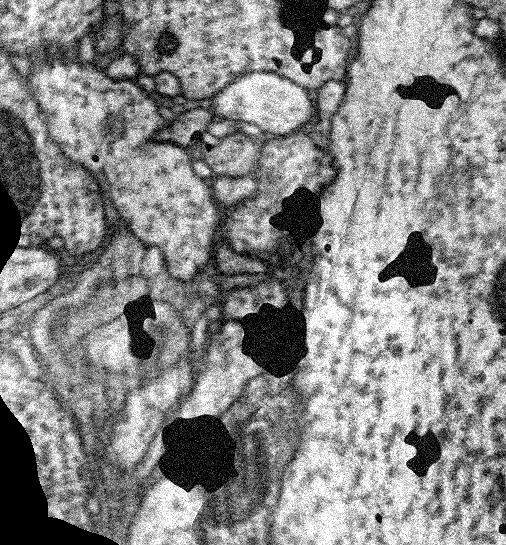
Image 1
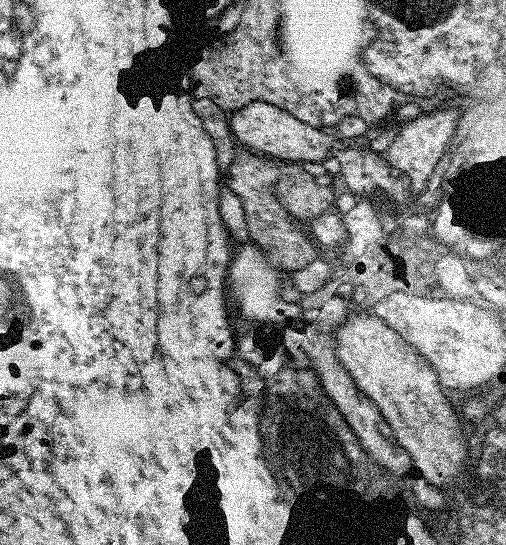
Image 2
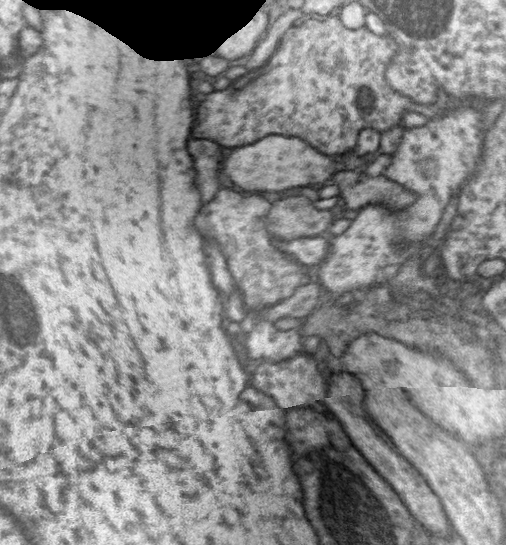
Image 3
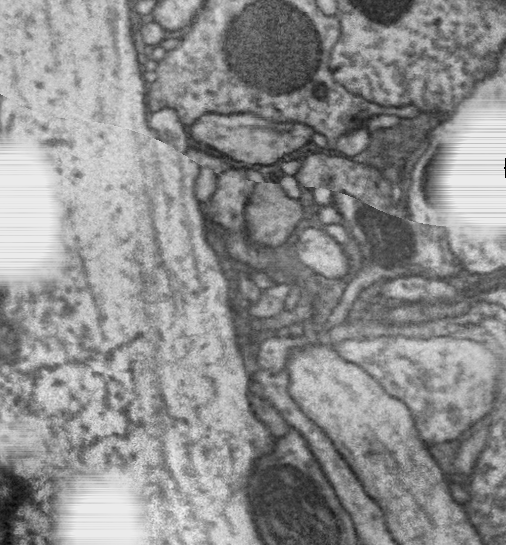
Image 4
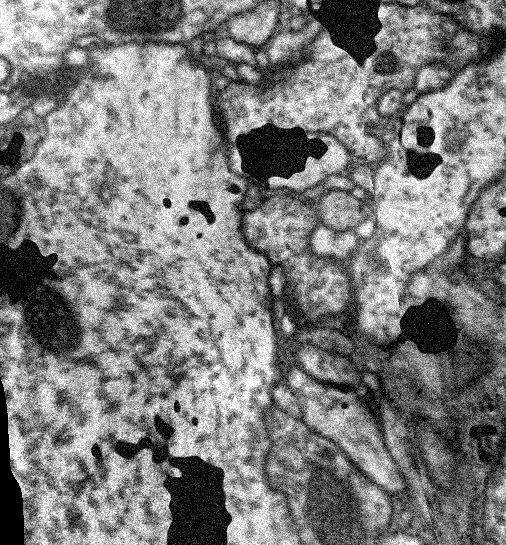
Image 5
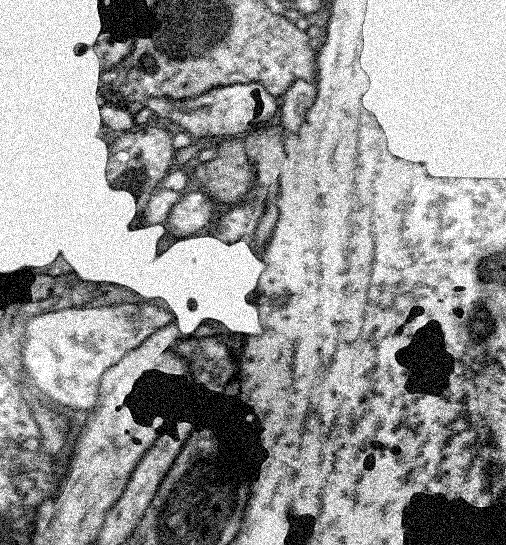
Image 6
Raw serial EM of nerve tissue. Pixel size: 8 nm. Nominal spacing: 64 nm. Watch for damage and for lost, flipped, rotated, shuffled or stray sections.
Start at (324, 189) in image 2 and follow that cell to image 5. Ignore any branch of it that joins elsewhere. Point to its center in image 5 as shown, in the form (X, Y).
(338, 210)

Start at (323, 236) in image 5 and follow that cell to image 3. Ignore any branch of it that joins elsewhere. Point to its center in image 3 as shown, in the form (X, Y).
(311, 249)

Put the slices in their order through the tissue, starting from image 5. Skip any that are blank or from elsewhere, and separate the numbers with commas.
5, 1, 3, 2, 6, 4

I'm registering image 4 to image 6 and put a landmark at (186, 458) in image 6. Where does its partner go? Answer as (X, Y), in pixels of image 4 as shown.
(303, 461)

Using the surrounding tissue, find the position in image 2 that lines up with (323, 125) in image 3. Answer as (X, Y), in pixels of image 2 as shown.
(302, 102)

